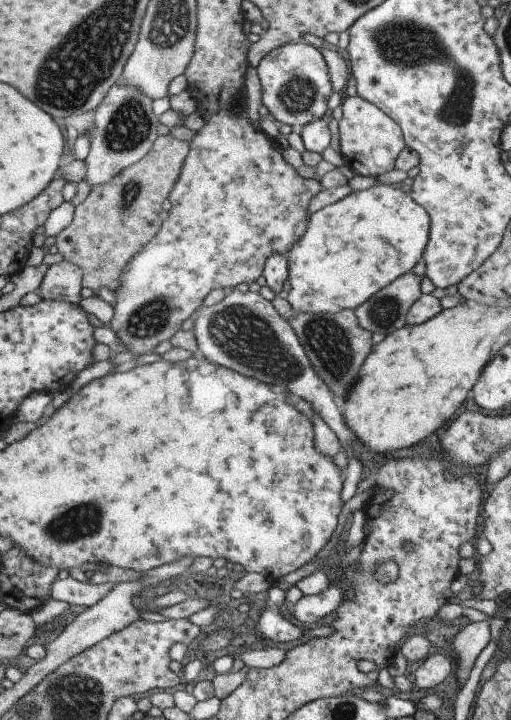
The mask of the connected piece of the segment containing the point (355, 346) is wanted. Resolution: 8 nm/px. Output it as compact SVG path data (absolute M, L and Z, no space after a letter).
M343 310L339 314L295 314L291 312L291 326L305 344L315 370L325 378L329 388L337 394L339 402L345 402L353 392L353 386L361 378L361 370L373 352L373 332L363 328L357 310Z

